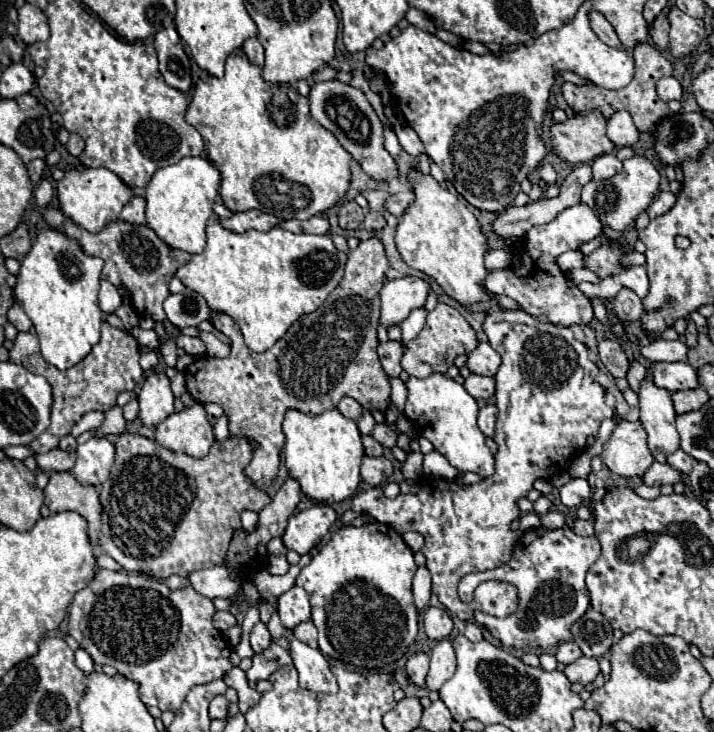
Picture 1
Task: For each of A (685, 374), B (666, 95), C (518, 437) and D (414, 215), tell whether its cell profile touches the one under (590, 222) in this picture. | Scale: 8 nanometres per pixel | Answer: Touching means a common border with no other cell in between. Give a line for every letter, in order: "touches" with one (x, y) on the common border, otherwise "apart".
A: apart
B: apart
C: touches (537, 317)
D: touches (487, 287)

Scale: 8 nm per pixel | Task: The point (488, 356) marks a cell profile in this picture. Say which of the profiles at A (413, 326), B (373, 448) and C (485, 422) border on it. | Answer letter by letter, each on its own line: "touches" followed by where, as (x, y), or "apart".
A: apart
B: apart
C: apart

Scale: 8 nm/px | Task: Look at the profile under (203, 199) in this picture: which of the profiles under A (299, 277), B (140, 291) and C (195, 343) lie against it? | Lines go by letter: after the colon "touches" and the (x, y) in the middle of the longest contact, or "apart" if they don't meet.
A: touches (206, 238)
B: touches (165, 242)
C: apart

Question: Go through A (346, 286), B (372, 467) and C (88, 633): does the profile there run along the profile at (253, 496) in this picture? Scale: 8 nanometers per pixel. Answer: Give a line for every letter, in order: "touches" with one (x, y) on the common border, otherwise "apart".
A: touches (248, 462)
B: apart
C: touches (143, 574)

